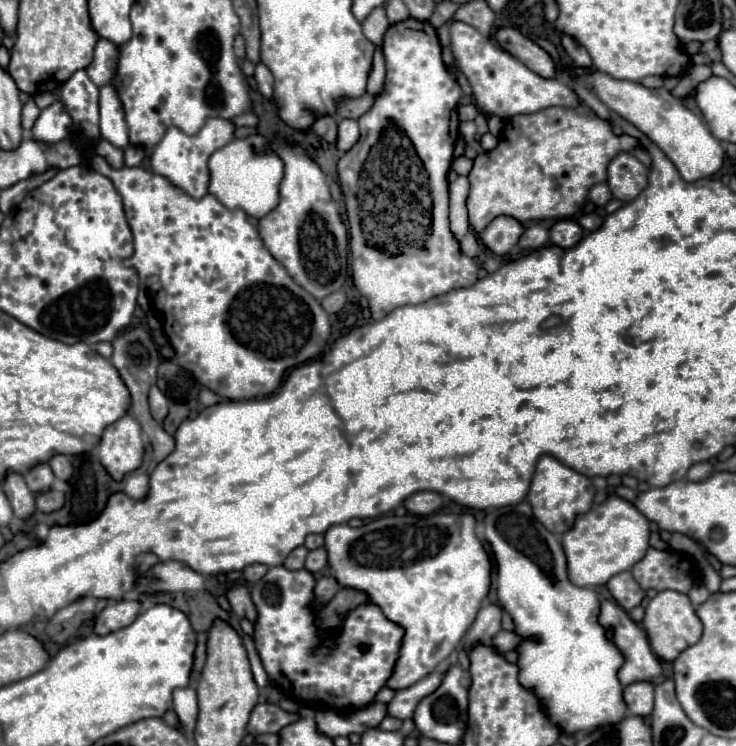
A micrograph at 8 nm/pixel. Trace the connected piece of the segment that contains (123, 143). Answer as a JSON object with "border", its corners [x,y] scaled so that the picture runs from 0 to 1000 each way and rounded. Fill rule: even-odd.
{"border":[[[149,113],[136,118],[136,177],[141,188],[163,201],[177,193],[166,137],[160,134],[160,126]]]}

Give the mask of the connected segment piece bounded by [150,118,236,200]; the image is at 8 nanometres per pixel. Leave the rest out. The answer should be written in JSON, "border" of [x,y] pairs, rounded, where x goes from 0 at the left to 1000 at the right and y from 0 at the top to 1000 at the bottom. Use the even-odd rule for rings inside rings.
{"border":[[[283,158],[277,172],[255,182],[242,172],[228,172],[223,185],[212,193],[207,209],[204,209],[204,223],[212,233],[228,239],[239,252],[253,257],[255,263],[272,268],[283,260],[283,247],[285,247],[285,228],[283,228],[283,212],[302,196],[307,196],[318,185],[321,169],[315,161],[302,161],[302,158]]]}

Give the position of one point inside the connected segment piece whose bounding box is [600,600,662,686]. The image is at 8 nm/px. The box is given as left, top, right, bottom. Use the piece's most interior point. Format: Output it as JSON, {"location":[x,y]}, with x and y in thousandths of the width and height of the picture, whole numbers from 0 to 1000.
{"location":[871,890]}

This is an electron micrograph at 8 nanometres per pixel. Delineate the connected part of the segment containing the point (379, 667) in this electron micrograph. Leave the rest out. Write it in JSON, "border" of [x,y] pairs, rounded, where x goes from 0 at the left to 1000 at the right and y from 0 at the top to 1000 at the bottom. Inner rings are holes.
{"border":[[[372,759],[361,767],[359,775],[342,783],[342,804],[351,820],[351,831],[345,834],[345,861],[356,893],[364,903],[364,912],[383,922],[386,933],[399,941],[413,941],[413,946],[424,952],[457,952],[467,960],[478,957],[478,952],[497,949],[508,941],[514,925],[524,920],[535,901],[535,885],[541,885],[541,869],[546,866],[546,839],[524,831],[519,818],[511,810],[495,807],[476,818],[459,847],[435,845],[432,839],[432,818],[427,810],[427,783],[429,775],[424,767],[410,764],[389,764],[386,759]]]}

